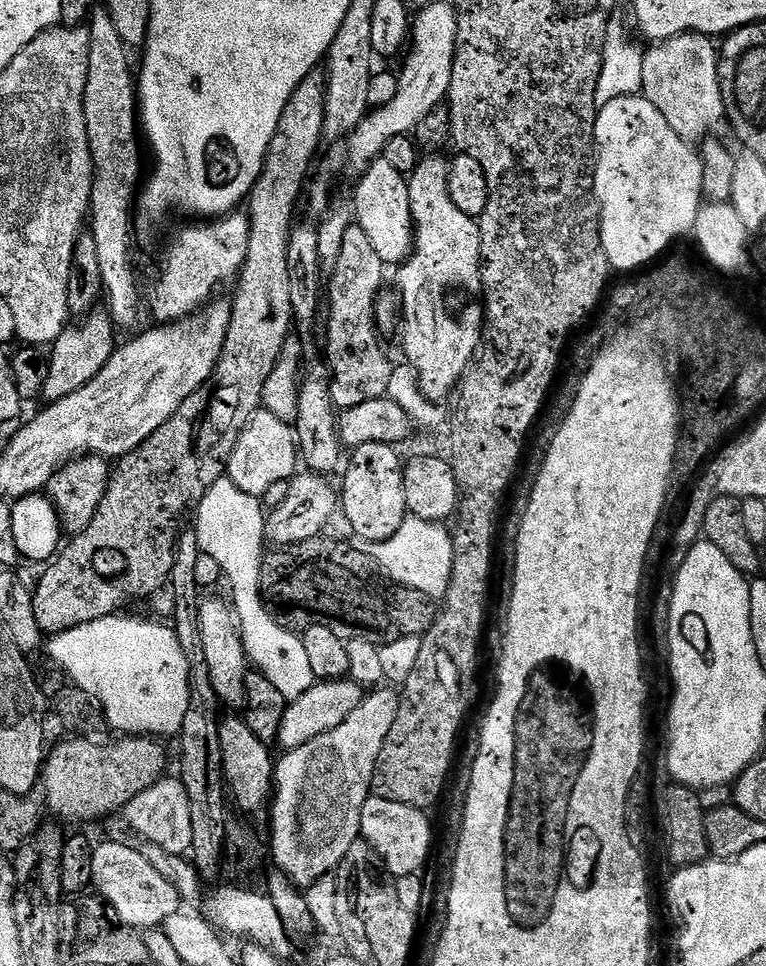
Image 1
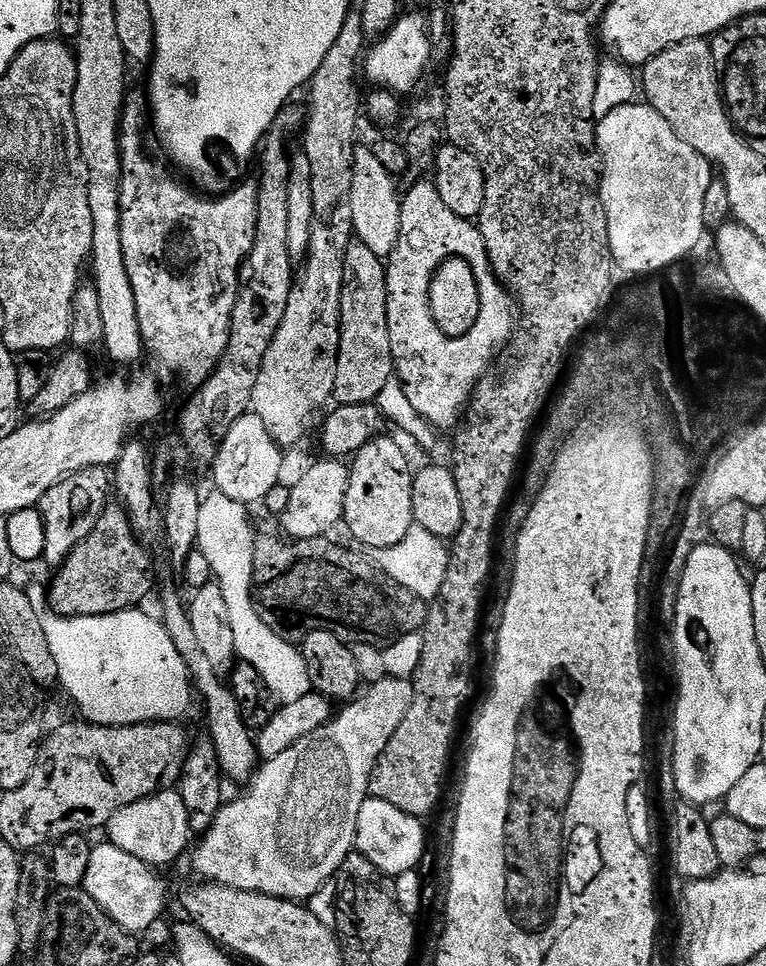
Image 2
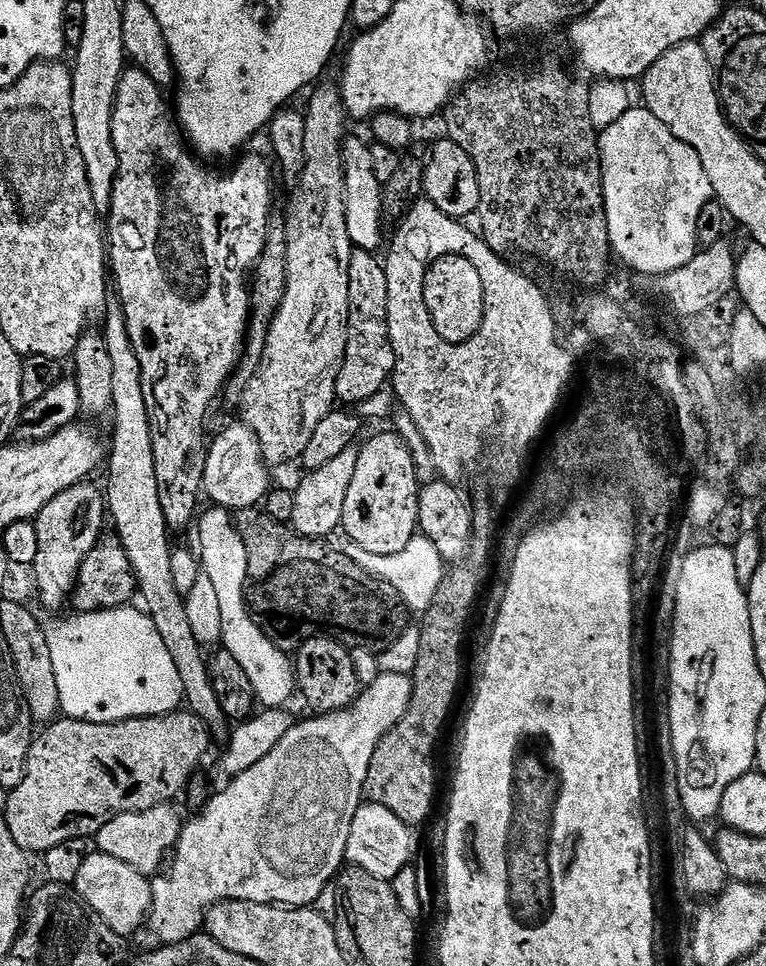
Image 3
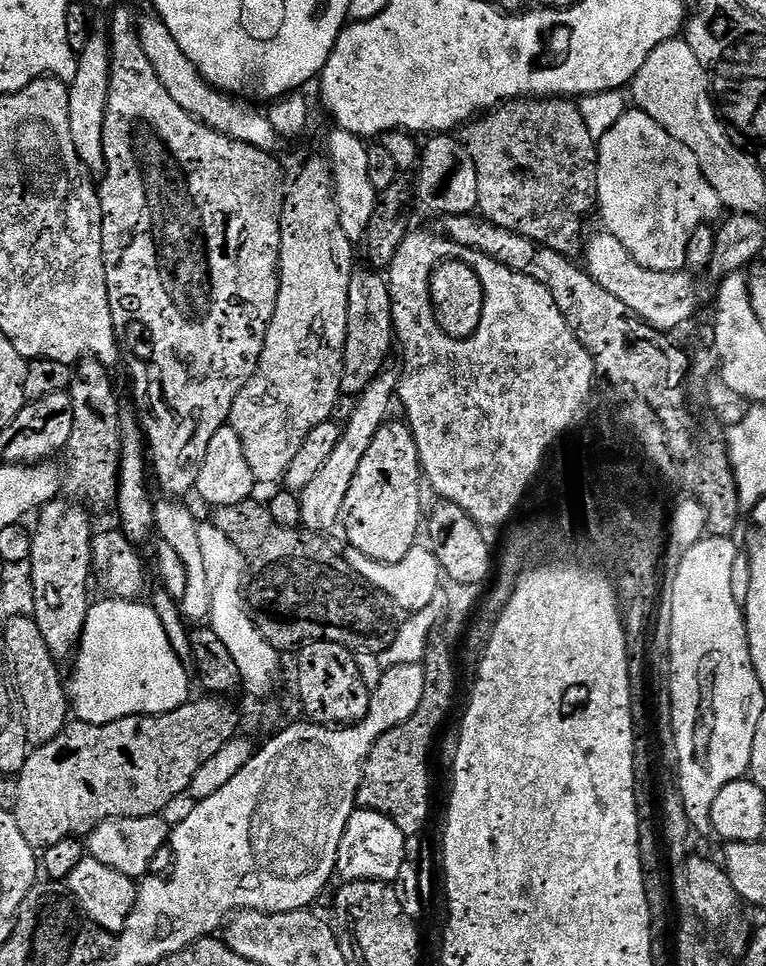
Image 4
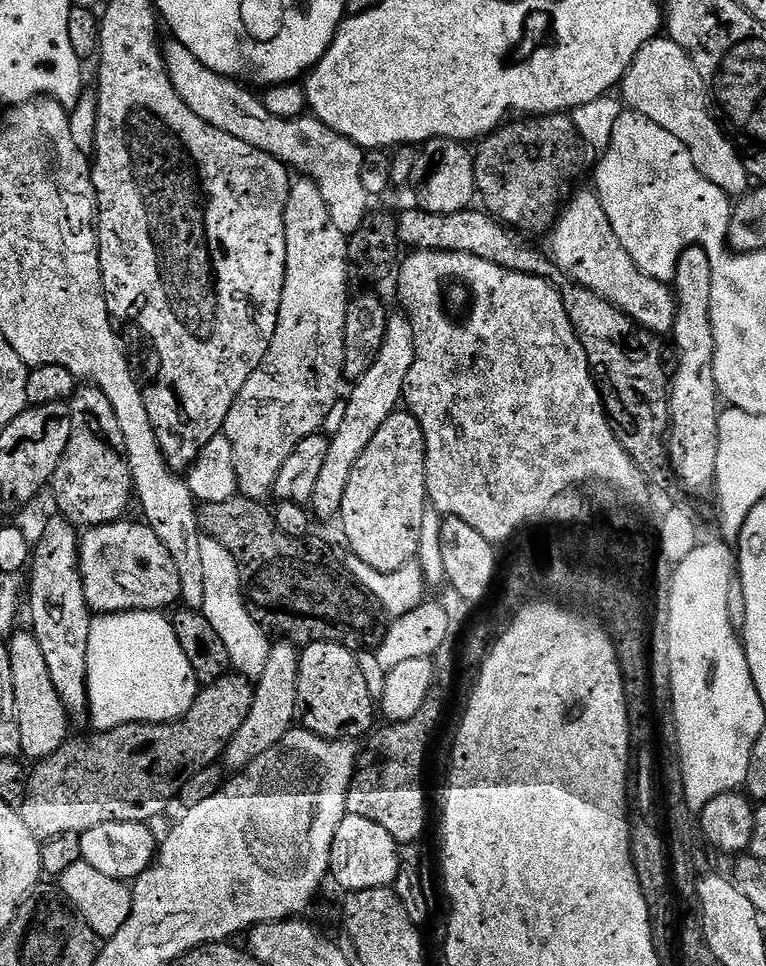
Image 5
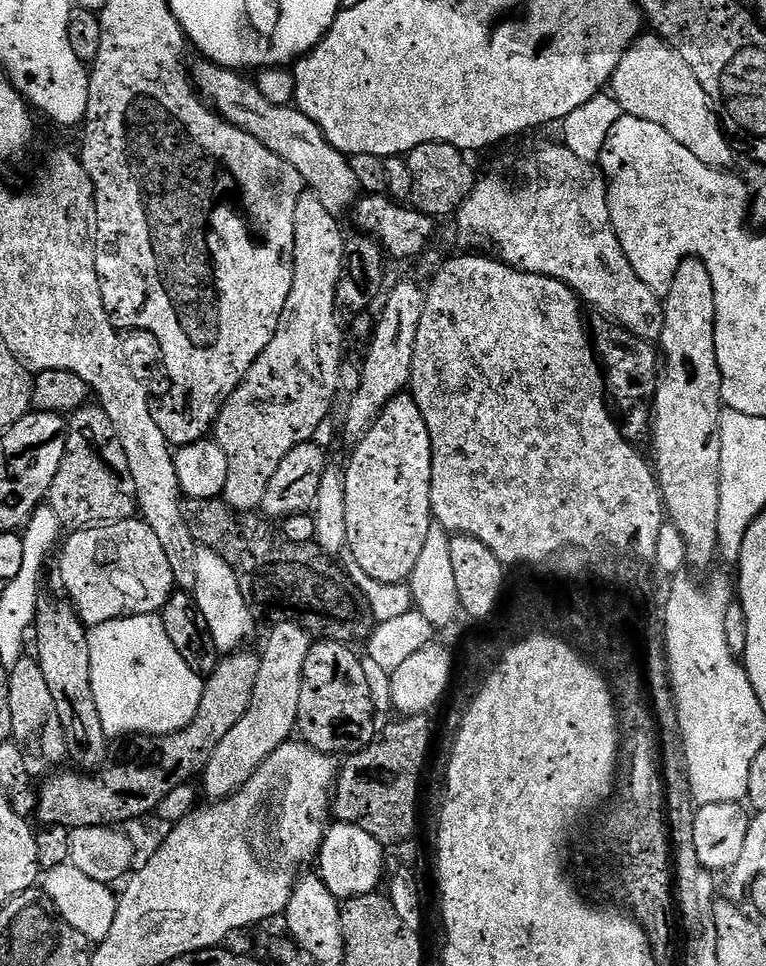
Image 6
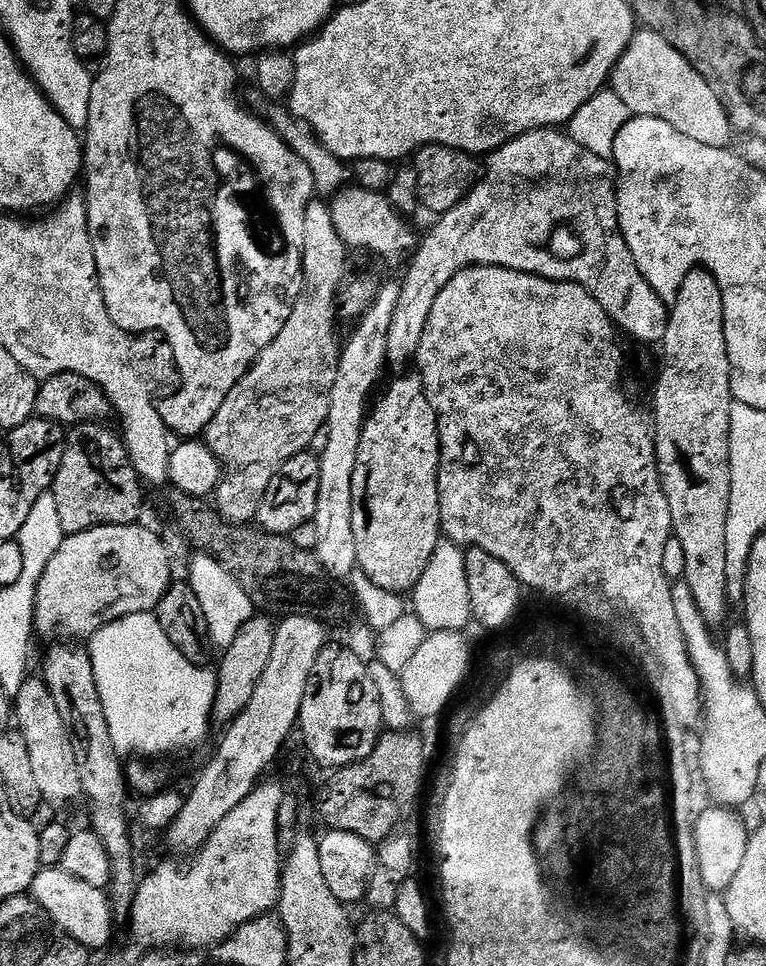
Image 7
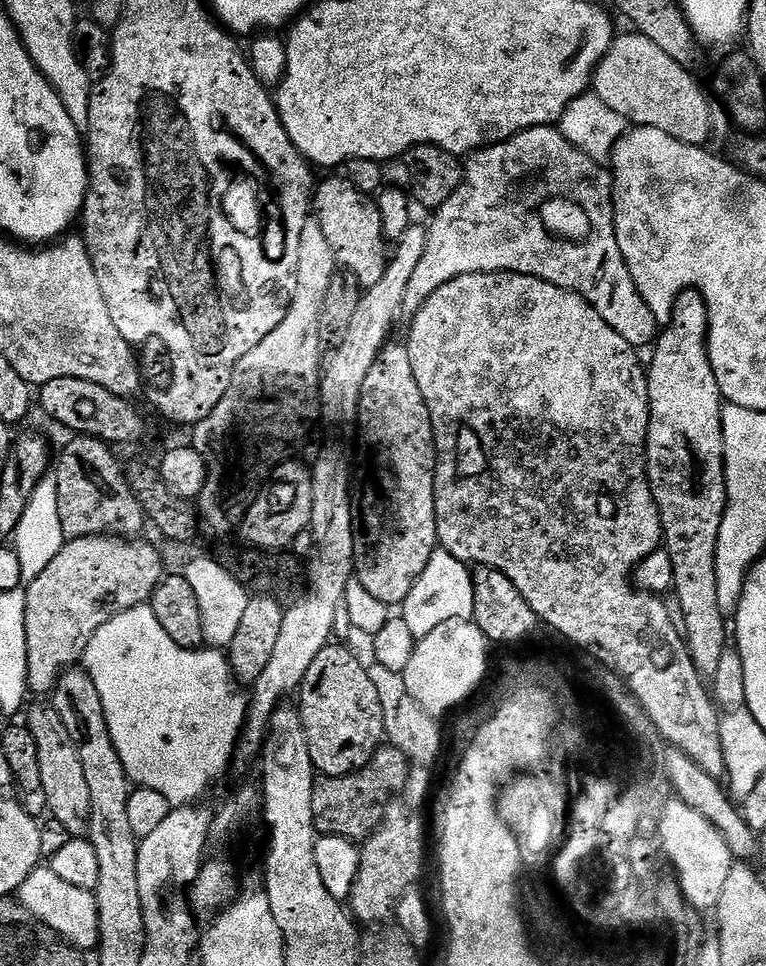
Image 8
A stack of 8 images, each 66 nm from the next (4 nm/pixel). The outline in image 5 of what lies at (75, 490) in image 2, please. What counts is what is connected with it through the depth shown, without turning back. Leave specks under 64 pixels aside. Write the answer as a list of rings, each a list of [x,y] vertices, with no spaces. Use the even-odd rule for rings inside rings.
[[[53,515],[40,541],[35,541],[30,561],[32,580],[26,584],[26,612],[32,615],[30,631],[38,638],[54,690],[62,698],[69,725],[89,723],[88,671],[86,654],[90,646],[90,628],[94,613],[89,608],[80,577],[80,536],[76,525],[63,516]]]

